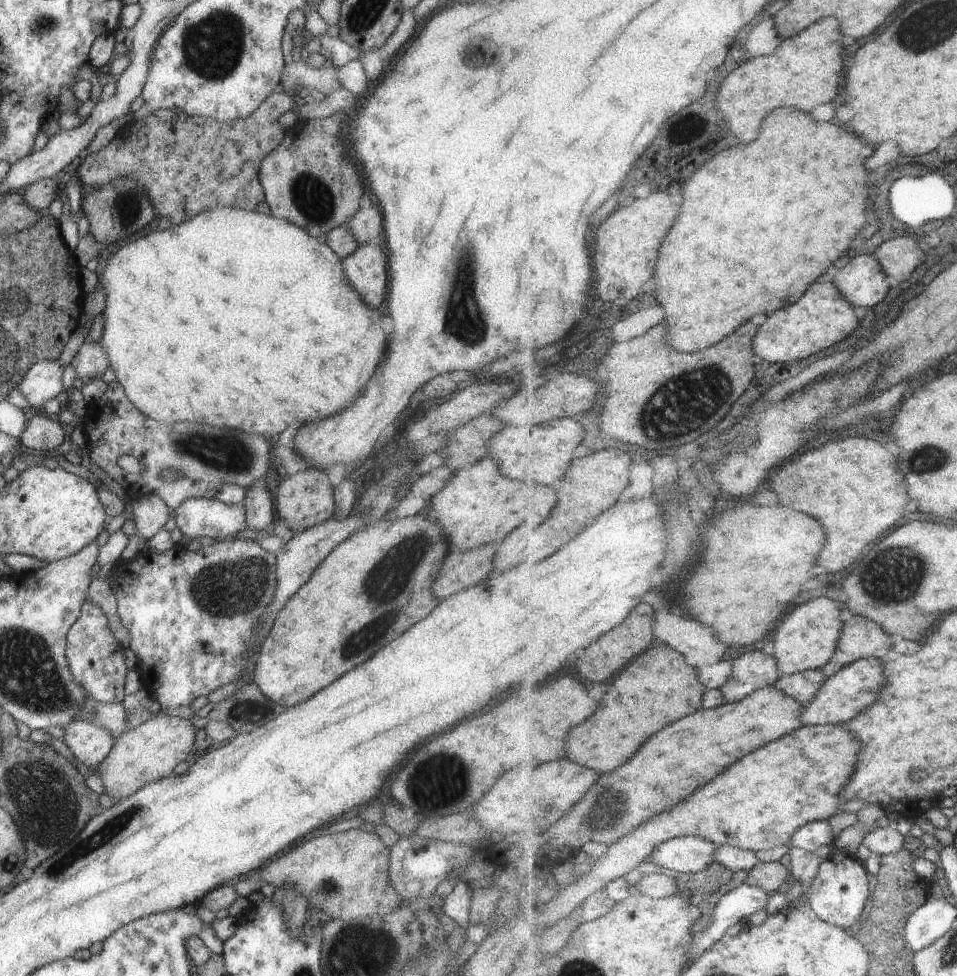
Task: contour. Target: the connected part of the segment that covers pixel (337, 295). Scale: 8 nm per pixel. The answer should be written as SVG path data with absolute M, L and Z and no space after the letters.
M225 206L205 210L162 232L149 232L132 240L131 236L127 244L109 258L101 274L105 305L100 312L103 327L99 344L106 352L108 368L114 372L114 380L124 388L125 396L141 414L162 423L201 422L217 428L237 428L237 431L241 430L248 435L273 440L285 430L285 426L297 420L301 424L315 423L350 407L361 396L381 358L387 336L379 330L377 318L373 318L373 310L363 304L348 283L341 259L323 239L309 236L296 224L276 216Z

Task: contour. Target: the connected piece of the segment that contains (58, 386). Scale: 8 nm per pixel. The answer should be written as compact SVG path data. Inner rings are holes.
M57 357L37 361L29 367L16 385L17 390L29 401L29 408L40 407L43 400L53 399L63 390L61 373L63 368L59 366Z

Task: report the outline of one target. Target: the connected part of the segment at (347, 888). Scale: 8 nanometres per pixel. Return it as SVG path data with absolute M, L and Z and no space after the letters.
M348 829L307 839L303 844L267 862L255 874L276 889L298 892L306 900L310 917L341 919L386 915L403 900L390 885L387 867L390 849L373 832Z

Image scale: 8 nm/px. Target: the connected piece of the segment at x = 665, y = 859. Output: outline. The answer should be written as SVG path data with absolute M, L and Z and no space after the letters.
M687 835L677 837L657 846L651 863L660 864L669 870L701 872L716 862L719 845L705 837Z

